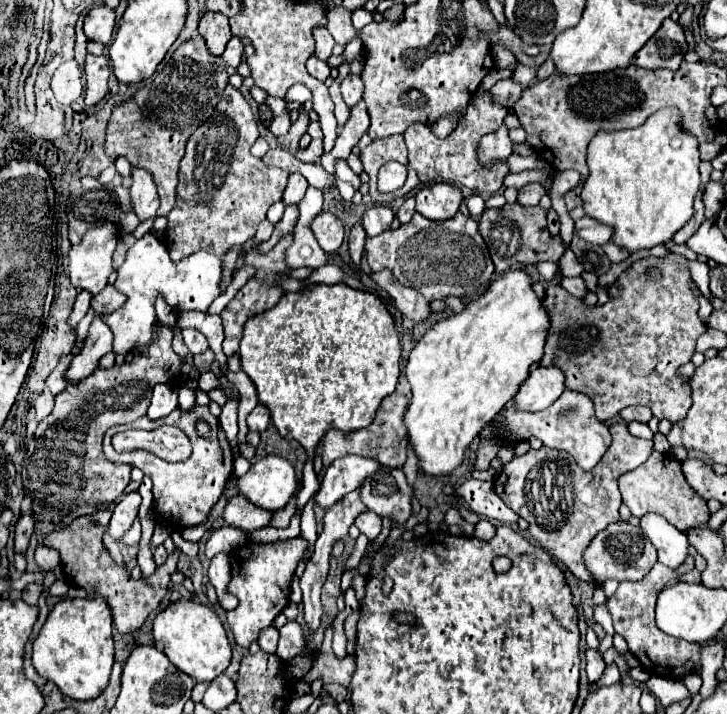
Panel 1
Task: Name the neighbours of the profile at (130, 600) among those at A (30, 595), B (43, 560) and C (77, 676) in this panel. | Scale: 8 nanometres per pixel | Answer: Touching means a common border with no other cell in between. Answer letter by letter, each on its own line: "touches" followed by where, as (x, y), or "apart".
A: apart
B: touches (54, 549)
C: touches (108, 607)

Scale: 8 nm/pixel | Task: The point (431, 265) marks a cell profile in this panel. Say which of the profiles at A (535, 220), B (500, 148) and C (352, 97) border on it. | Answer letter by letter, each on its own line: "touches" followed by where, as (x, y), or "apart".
A: touches (486, 246)
B: apart
C: apart

